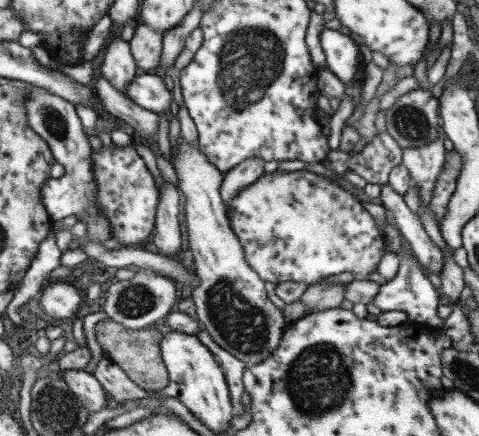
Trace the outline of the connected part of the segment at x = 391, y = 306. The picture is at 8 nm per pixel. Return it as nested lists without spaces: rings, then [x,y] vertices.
[[[403,253],[395,276],[380,285],[375,298],[369,303],[374,304],[381,312],[387,310],[405,312],[409,324],[412,322],[424,323],[426,326],[436,329],[441,325],[441,319],[436,315],[440,295],[439,290],[429,283],[426,272],[421,269],[416,260],[409,257],[407,253]]]

